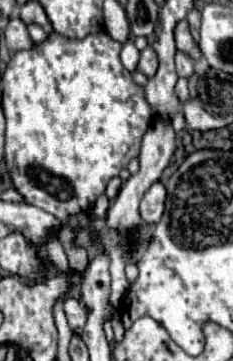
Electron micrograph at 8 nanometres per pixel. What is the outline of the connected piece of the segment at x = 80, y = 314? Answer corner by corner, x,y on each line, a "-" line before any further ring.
67,297
65,303
65,315
67,315
67,321
69,321
69,327
71,329
77,329
77,327
83,327
85,321
87,321
87,315
85,315
85,309
81,307
79,299
73,299
73,297

